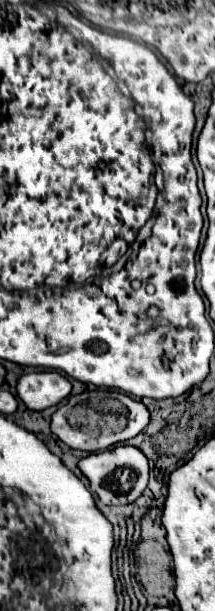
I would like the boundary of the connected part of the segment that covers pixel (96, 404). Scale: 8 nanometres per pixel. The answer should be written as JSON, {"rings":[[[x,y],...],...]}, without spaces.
{"rings":[[[90,390],[82,392],[78,396],[70,396],[66,404],[62,404],[50,418],[50,430],[54,436],[58,436],[68,448],[84,450],[84,452],[96,452],[104,450],[112,444],[124,442],[140,434],[146,424],[150,422],[150,414],[146,406],[140,400],[134,400],[118,390]]]}

